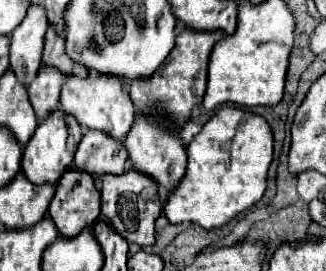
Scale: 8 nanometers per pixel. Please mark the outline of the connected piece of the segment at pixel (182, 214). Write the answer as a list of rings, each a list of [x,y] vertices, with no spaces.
[[[235,106],[221,108],[213,118],[209,118],[203,130],[187,146],[187,174],[177,186],[177,192],[169,194],[169,200],[165,206],[167,220],[171,224],[191,222],[207,230],[227,224],[239,212],[249,210],[255,202],[261,200],[265,192],[265,180],[267,180],[267,170],[271,160],[273,160],[273,134],[267,120],[263,116],[257,116],[253,112],[247,112]]]

